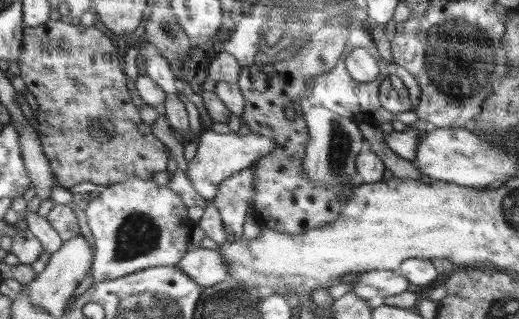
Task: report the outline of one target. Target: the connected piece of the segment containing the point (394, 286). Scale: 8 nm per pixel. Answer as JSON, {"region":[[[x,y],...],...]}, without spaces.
{"region":[[[374,270],[350,278],[352,292],[356,296],[369,300],[372,297],[388,298],[407,291],[410,282],[394,270]]]}

